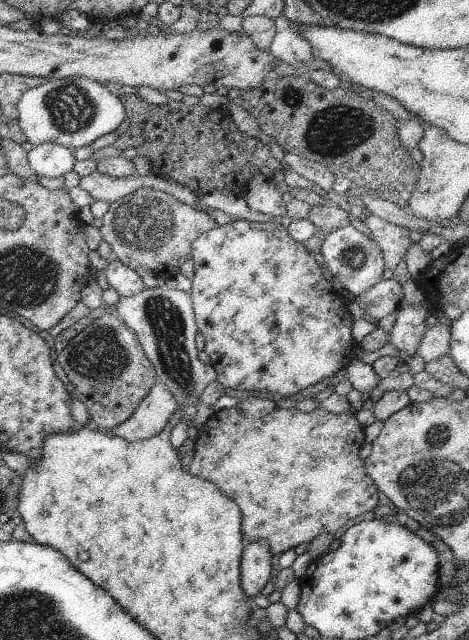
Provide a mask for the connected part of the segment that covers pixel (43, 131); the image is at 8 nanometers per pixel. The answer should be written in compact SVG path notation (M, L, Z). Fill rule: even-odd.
M85 77L49 79L40 87L26 90L17 101L16 128L32 146L46 142L75 151L98 137L114 131L124 119L120 101L96 80Z

